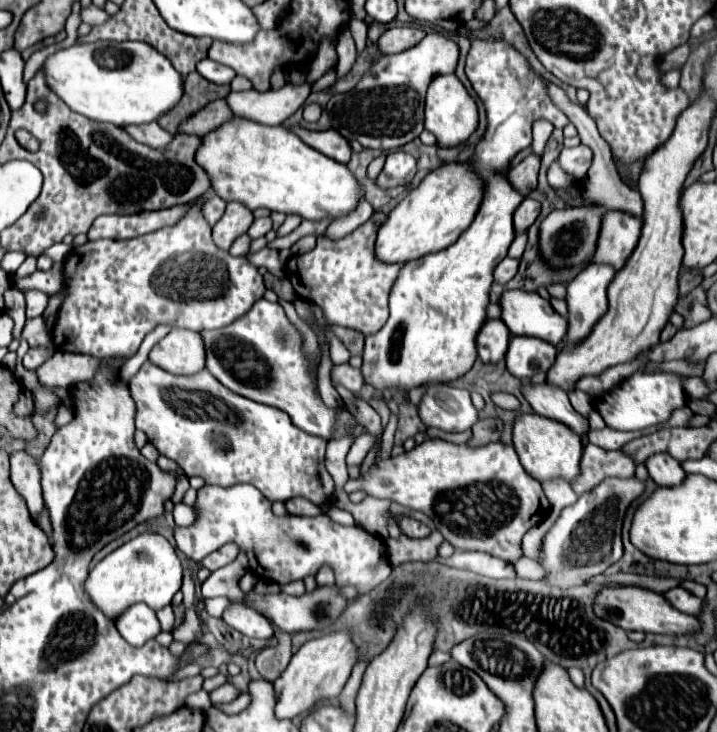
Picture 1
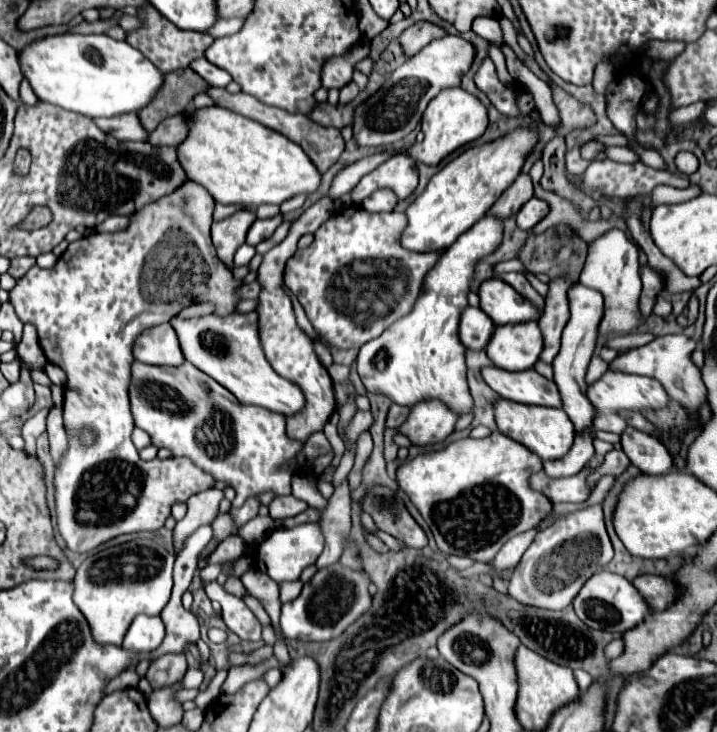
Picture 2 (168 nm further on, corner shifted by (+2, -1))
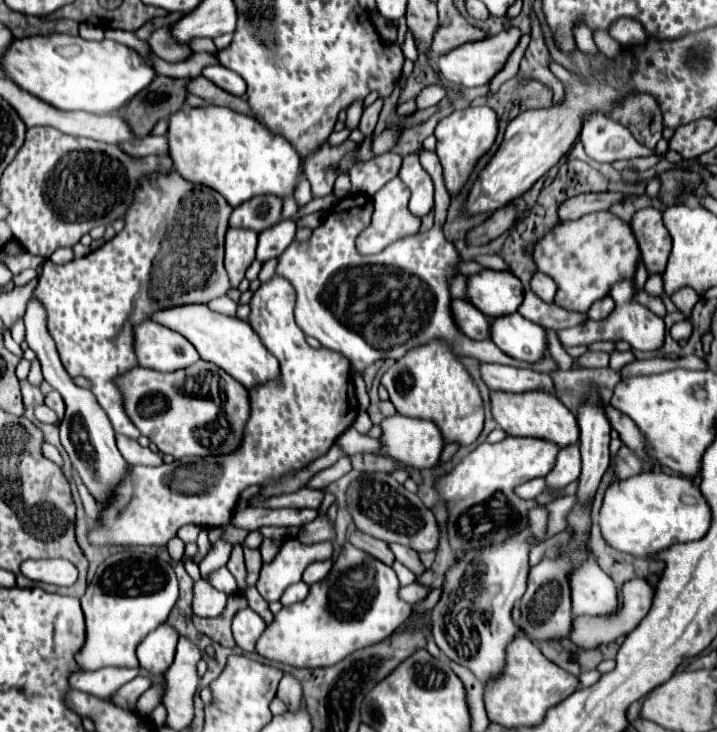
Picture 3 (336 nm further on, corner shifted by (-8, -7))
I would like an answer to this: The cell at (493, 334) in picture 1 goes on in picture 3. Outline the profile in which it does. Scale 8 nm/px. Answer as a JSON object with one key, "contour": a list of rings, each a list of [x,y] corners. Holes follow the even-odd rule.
{"contour":[[[451,299],[451,317],[463,335],[481,341],[489,337],[489,319],[465,299]]]}

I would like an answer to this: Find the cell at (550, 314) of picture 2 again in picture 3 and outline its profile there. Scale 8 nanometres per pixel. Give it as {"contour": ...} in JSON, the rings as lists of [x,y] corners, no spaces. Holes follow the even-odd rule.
{"contour":[[[597,211],[573,221],[559,221],[535,243],[533,261],[537,271],[555,281],[557,307],[567,311],[589,311],[591,303],[607,297],[615,283],[635,277],[641,249],[629,223],[621,221],[611,211]]]}

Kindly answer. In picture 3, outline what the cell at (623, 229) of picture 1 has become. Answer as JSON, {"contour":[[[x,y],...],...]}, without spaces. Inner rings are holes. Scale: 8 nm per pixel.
{"contour":[[[625,279],[621,283],[617,283],[611,289],[611,297],[615,299],[615,311],[605,319],[605,321],[593,321],[588,319],[585,323],[571,329],[561,329],[557,331],[559,341],[569,347],[569,345],[591,345],[595,341],[627,341],[629,345],[633,345],[633,349],[637,351],[655,351],[661,349],[665,343],[665,323],[661,317],[653,315],[647,307],[633,303],[633,279]]]}

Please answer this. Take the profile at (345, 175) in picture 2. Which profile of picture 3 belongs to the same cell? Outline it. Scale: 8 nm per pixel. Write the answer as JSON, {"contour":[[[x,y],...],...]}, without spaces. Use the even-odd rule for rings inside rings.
{"contour":[[[467,107],[463,111],[453,111],[449,117],[441,119],[437,129],[435,153],[443,167],[443,179],[449,195],[457,195],[473,173],[477,161],[491,149],[497,137],[497,115],[489,107]]]}

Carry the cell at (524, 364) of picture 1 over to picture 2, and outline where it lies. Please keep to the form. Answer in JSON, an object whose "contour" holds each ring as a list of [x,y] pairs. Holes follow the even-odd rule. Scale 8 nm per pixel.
{"contour":[[[517,325],[517,329],[493,331],[493,341],[485,349],[495,367],[505,371],[531,369],[543,351],[543,337],[539,325]]]}

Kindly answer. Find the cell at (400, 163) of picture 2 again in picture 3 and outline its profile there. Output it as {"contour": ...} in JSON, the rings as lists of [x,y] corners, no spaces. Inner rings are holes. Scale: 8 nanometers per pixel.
{"contour":[[[417,153],[403,157],[399,177],[411,189],[411,201],[409,201],[411,213],[417,215],[417,217],[427,215],[435,205],[435,201],[433,201],[433,181],[431,181],[429,173],[421,167]]]}

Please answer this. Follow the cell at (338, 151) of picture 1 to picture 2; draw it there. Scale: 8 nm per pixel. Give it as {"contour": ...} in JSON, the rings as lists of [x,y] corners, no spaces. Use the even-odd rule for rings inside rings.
{"contour":[[[209,87],[209,95],[215,99],[217,105],[221,107],[229,107],[231,111],[239,113],[239,115],[245,115],[253,121],[259,121],[261,125],[273,129],[273,131],[279,131],[283,133],[285,137],[289,137],[291,141],[295,141],[297,145],[301,145],[301,149],[309,155],[309,159],[321,169],[321,171],[327,171],[333,163],[337,163],[337,159],[341,157],[343,149],[345,149],[345,143],[343,143],[343,137],[339,133],[339,129],[335,127],[321,127],[317,123],[313,123],[311,119],[307,119],[305,115],[299,115],[299,113],[289,113],[285,109],[279,109],[279,107],[269,107],[261,101],[257,101],[255,97],[247,95],[247,93],[237,93],[237,95],[231,95],[227,93],[225,89],[217,89],[217,87]]]}

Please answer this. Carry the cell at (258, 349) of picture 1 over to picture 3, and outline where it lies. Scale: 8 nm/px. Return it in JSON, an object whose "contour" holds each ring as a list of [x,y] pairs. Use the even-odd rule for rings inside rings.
{"contour":[[[193,303],[193,305],[181,305],[181,307],[169,307],[169,309],[155,311],[149,319],[181,333],[185,339],[189,339],[189,343],[195,345],[201,359],[207,359],[223,367],[247,389],[279,377],[277,359],[263,347],[261,339],[251,329],[251,325],[247,321],[241,321],[239,317],[227,317],[223,313],[211,311],[207,305]]]}

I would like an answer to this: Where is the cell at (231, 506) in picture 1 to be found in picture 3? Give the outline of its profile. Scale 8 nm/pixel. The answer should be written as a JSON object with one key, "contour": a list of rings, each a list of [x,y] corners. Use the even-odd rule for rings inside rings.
{"contour":[[[287,539],[275,559],[262,566],[256,588],[265,601],[279,601],[283,591],[301,581],[301,575],[307,565],[315,561],[331,559],[333,547],[329,541],[315,545],[303,545],[297,539]]]}

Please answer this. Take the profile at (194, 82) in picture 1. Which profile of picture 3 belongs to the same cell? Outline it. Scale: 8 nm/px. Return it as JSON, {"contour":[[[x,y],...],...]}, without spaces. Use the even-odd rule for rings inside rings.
{"contour":[[[157,75],[143,91],[117,111],[135,137],[147,137],[155,121],[179,111],[185,103],[187,79],[171,79]]]}

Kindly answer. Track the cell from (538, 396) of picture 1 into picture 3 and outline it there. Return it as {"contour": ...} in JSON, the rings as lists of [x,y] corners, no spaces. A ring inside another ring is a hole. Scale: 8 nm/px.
{"contour":[[[481,363],[479,373],[491,391],[509,391],[509,393],[523,393],[523,391],[531,391],[531,389],[553,391],[551,377],[531,371],[531,369]]]}

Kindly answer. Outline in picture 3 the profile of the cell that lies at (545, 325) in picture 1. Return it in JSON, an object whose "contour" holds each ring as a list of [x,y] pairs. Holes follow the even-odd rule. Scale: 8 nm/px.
{"contour":[[[483,269],[467,277],[467,301],[491,319],[509,315],[523,301],[523,285],[509,271]]]}

